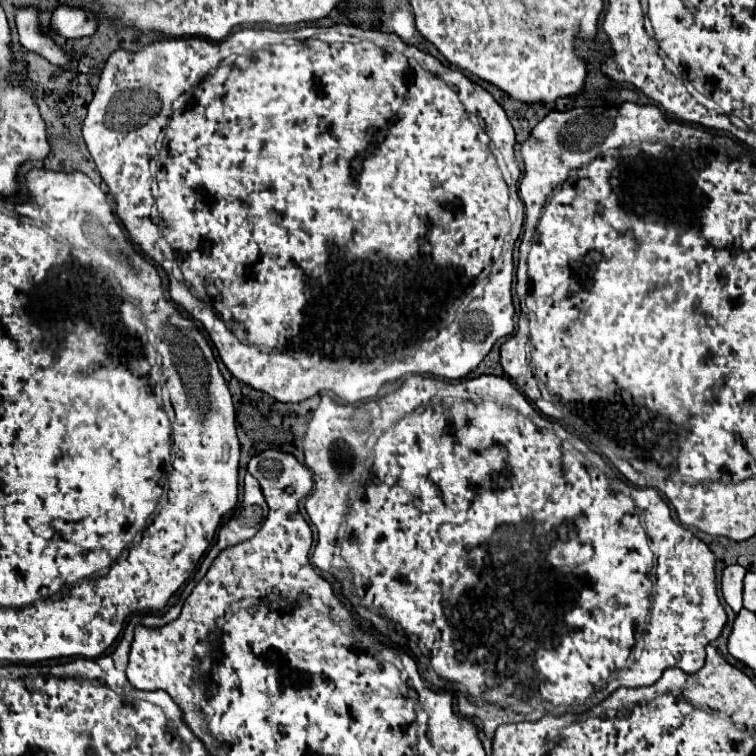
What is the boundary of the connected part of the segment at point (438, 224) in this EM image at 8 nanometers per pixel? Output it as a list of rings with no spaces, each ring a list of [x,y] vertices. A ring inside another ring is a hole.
[[[345,24],[330,27],[305,25],[295,30],[256,26],[240,29],[222,42],[205,38],[168,38],[152,42],[136,52],[116,50],[106,60],[102,78],[88,106],[88,116],[84,120],[84,142],[90,150],[92,160],[96,162],[102,180],[116,198],[116,212],[124,222],[130,238],[146,252],[148,258],[152,258],[168,272],[172,300],[204,326],[232,376],[252,386],[254,390],[270,394],[278,402],[302,402],[318,392],[330,390],[342,400],[356,404],[374,398],[384,384],[396,382],[406,374],[434,374],[436,378],[460,380],[484,360],[498,338],[510,336],[514,332],[514,304],[510,294],[514,272],[513,250],[522,230],[525,212],[518,195],[522,172],[518,163],[514,162],[514,128],[506,118],[502,106],[484,88],[470,82],[460,70],[446,68],[434,56],[420,52],[414,46],[406,46],[396,34],[382,34]],[[152,168],[156,170],[156,210],[160,224],[154,224],[150,218],[150,210],[154,204],[154,196],[148,196],[148,184],[152,184]],[[158,238],[166,240],[168,254],[164,254],[162,246],[158,248]],[[178,262],[182,280],[176,280]],[[434,274],[440,276],[440,296],[434,296]],[[482,276],[490,276],[482,296],[474,302],[470,300],[464,310],[456,312],[458,302]]]

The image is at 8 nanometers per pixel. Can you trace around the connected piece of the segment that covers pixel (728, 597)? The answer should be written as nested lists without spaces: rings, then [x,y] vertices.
[[[738,564],[724,568],[722,574],[722,594],[728,606],[738,614],[742,610],[742,588],[744,588],[744,574],[746,570]]]

